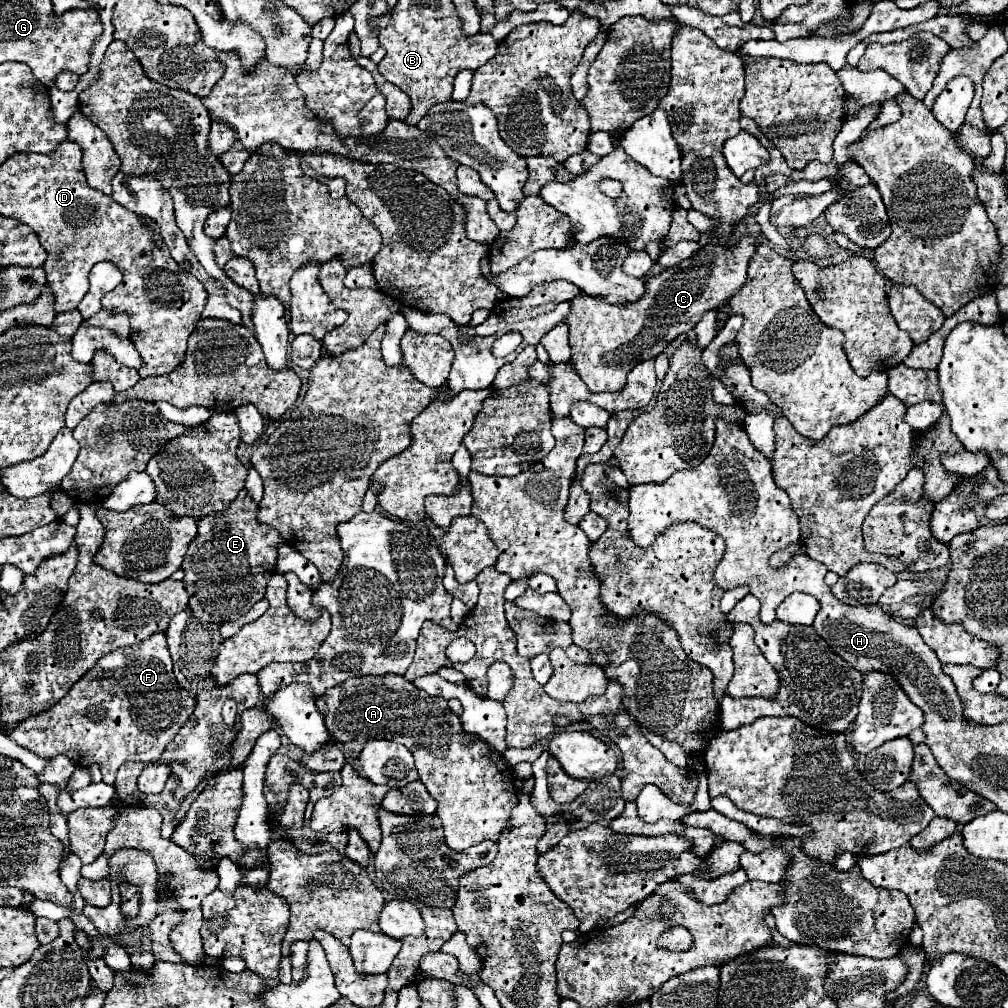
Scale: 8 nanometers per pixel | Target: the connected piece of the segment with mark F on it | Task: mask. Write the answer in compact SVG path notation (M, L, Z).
M156 632L142 644L126 646L106 654L90 672L86 672L82 680L78 680L70 688L70 692L58 704L54 704L54 708L50 708L50 712L30 716L30 720L18 724L18 728L14 728L14 732L8 732L8 736L44 760L64 754L74 764L82 764L82 768L98 764L104 782L114 784L116 772L124 762L156 762L168 742L186 724L190 712L194 712L194 706L196 700L186 690L182 690L174 678L172 658L166 646L166 634Z

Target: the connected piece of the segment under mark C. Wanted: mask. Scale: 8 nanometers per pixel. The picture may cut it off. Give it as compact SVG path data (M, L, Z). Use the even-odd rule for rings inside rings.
M742 236L740 242L734 244L734 248L722 248L720 244L704 244L704 248L690 260L684 260L682 264L676 264L674 268L668 268L658 276L646 278L646 296L642 296L642 300L636 300L634 304L618 306L606 304L606 300L594 300L586 294L576 296L574 302L570 302L570 312L566 314L564 324L568 324L570 332L570 364L578 372L582 382L588 386L588 390L594 394L624 390L626 374L636 364L648 358L656 358L678 334L690 332L704 312L718 308L718 304L726 304L730 296L734 296L734 292L742 288L746 280L746 264L750 262L750 256L754 254L756 246L756 236Z

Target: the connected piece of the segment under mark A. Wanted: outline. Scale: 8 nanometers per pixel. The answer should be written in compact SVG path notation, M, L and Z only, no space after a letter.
M384 674L384 676L354 676L354 678L342 682L342 684L338 684L338 686L334 686L334 688L328 688L322 696L316 699L316 707L324 714L326 728L328 728L328 732L330 732L330 736L332 736L336 742L348 744L348 750L352 750L352 752L356 752L356 754L360 754L362 748L364 748L364 744L366 744L368 740L372 740L372 738L394 740L394 742L398 742L398 744L404 744L404 746L412 752L414 762L416 762L416 770L418 770L418 774L420 774L420 782L426 786L426 790L430 792L430 796L438 802L438 812L436 812L436 816L442 820L446 844L448 844L454 852L464 852L466 848L476 846L476 844L480 844L482 840L498 842L500 834L512 826L512 824L508 822L508 820L510 820L510 812L512 812L512 808L518 804L518 796L516 796L516 788L514 788L516 776L514 776L512 766L506 762L506 758L504 758L502 754L494 752L484 740L474 740L472 744L464 746L464 744L462 744L462 722L460 722L460 718L448 708L448 702L446 702L444 698L440 698L440 696L430 696L430 694L426 694L424 690L418 690L412 682L408 682L404 676L398 676L398 674Z

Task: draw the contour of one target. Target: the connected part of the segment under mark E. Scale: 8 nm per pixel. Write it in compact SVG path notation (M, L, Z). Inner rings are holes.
M242 490L226 512L198 520L198 534L190 542L186 560L182 562L186 574L184 584L190 594L188 608L198 620L212 624L234 622L264 598L266 582L274 574L276 548L282 536L274 528L268 528L268 524L258 524L256 512L258 506Z

